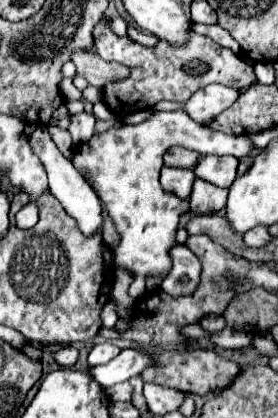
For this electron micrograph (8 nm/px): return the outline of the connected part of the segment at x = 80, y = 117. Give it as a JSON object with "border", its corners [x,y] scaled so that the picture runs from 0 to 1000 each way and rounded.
{"border":[[[291,268],[291,273],[263,273],[255,278],[255,297],[248,297],[248,321],[263,325],[270,344],[291,340],[320,340],[335,325],[335,306],[342,306],[342,278]]]}

